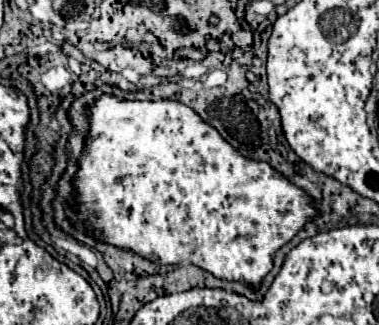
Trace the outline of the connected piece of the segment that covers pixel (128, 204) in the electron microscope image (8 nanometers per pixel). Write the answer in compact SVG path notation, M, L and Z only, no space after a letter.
M103 93L99 99L95 99L89 105L87 111L89 117L89 137L85 139L81 157L79 157L79 167L75 173L75 179L71 181L73 193L69 199L69 209L73 211L71 221L75 227L81 229L83 235L93 235L97 233L97 241L105 245L119 247L123 251L131 251L143 259L149 259L157 265L179 265L183 261L197 265L203 271L209 271L217 279L225 281L243 281L249 285L251 291L259 291L263 277L273 269L273 257L275 253L287 245L309 221L315 221L321 211L319 203L307 195L301 187L293 185L289 179L285 179L281 173L277 173L267 161L253 161L241 155L239 149L235 149L229 141L221 137L221 133L205 123L191 107L179 103L177 99L159 99L159 101L129 101L129 99L119 99L115 95Z

